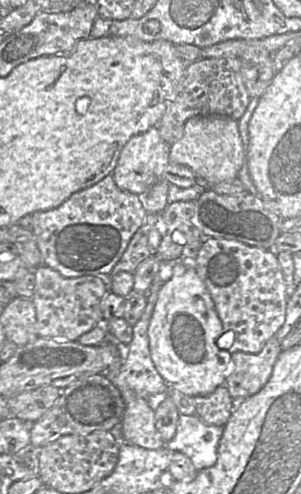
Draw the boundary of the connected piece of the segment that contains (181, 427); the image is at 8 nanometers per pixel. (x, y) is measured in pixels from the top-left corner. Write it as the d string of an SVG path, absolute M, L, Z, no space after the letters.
M197 414L178 417L174 437L165 443L170 451L189 457L197 471L213 466L224 427L207 425Z

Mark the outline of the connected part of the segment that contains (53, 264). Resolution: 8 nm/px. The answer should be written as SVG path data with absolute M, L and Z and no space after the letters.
M110 173L96 184L74 193L57 208L33 213L32 232L42 255L42 264L62 276L110 275L147 214L143 196L120 189Z

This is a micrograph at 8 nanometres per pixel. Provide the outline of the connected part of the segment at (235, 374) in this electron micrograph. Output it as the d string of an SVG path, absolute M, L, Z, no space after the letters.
M274 335L258 353L231 354L231 368L225 385L234 401L256 394L267 383L281 352L280 340Z

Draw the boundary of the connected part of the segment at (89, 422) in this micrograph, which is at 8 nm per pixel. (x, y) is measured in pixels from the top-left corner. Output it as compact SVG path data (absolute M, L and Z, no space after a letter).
M106 373L83 375L62 389L60 397L40 419L30 423L30 445L43 448L63 435L110 431L122 421L124 411L125 401L122 394Z

